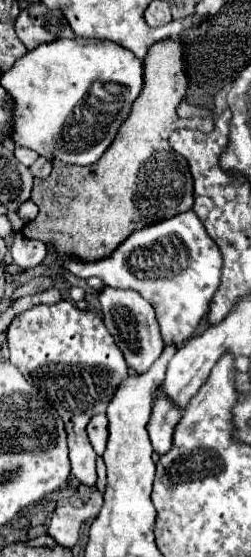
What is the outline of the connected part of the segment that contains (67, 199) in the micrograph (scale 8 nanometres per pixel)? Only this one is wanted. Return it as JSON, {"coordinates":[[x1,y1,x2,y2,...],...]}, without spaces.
{"coordinates":[[164,39,154,43,148,49,142,63,144,63,142,93,134,101,128,119,120,125,120,131,112,141,112,147,108,147,108,151,90,167,54,161,52,175,46,181,34,181,32,201,40,207,40,213,34,221,30,221,22,229,26,237,52,243,60,255,68,253,84,261,96,261,108,257,108,253,112,253,132,231,138,231,146,225,170,219,178,213,192,209,194,205,192,177,186,161,170,149,168,137,176,129,200,129,208,133,214,129,214,119,180,119,176,115,176,107,184,99,188,89,182,61,182,43,178,39]]}

